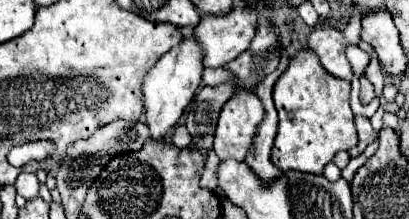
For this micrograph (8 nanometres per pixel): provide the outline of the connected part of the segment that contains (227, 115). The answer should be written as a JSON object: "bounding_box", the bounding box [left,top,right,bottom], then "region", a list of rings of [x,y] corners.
{"bounding_box":[214,90,264,162],"region":[[[240,90],[224,104],[214,134],[214,152],[220,160],[234,158],[244,162],[258,124],[264,118],[264,106],[252,92]]]}

